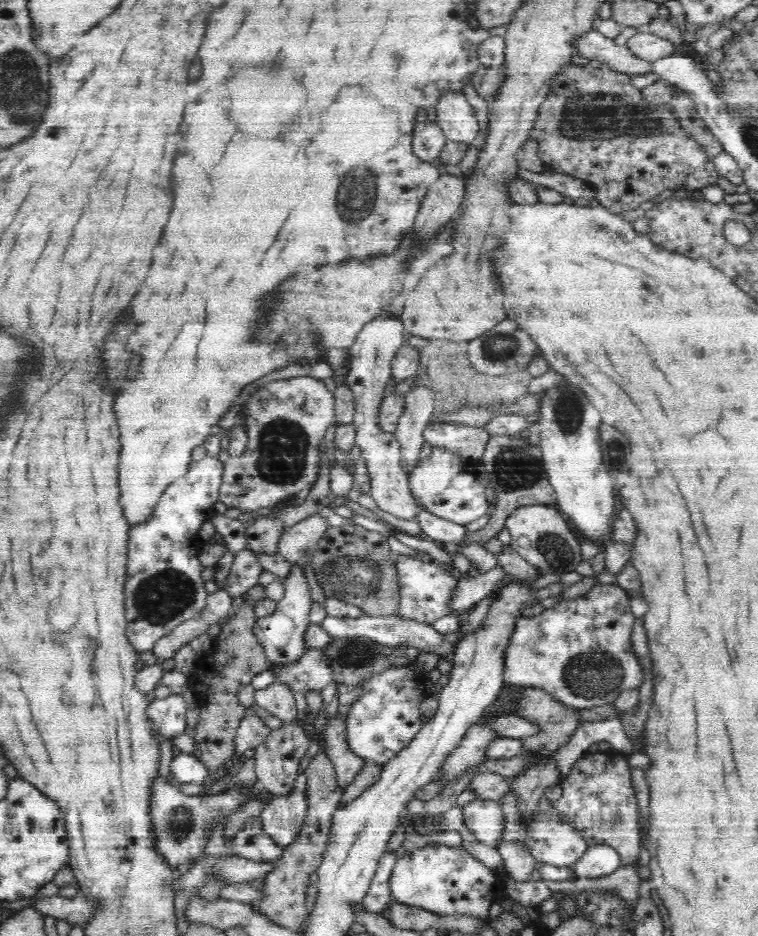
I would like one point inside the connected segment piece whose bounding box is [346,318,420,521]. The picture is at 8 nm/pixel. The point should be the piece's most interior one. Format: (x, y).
(369, 375)

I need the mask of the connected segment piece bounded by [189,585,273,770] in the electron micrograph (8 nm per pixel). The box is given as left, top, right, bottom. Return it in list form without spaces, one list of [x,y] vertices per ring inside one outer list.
[[[254,586],[244,598],[236,614],[224,625],[213,638],[213,646],[208,653],[208,664],[197,664],[190,677],[190,688],[197,697],[199,709],[196,736],[200,754],[194,754],[200,761],[208,765],[208,769],[216,770],[230,760],[236,751],[235,739],[240,722],[246,717],[239,694],[244,688],[251,686],[252,680],[260,672],[273,669],[268,662],[265,650],[260,644],[254,628],[259,618],[256,606],[266,599],[265,588]]]

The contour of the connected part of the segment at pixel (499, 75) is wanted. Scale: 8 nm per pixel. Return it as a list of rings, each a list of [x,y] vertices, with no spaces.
[[[506,63],[497,67],[480,65],[472,73],[470,83],[476,89],[478,96],[487,102],[490,108],[490,105],[496,105],[499,102],[498,94],[502,92],[508,78],[510,78],[510,71]]]

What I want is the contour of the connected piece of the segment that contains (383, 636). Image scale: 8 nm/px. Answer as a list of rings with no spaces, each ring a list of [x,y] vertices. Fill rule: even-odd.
[[[400,612],[390,616],[364,616],[364,618],[338,618],[337,616],[326,615],[321,622],[321,627],[338,640],[366,639],[368,642],[387,646],[388,648],[400,648],[409,646],[418,651],[432,651],[443,655],[452,652],[454,646],[444,640],[444,635],[436,631],[428,621],[418,621],[402,617]]]

